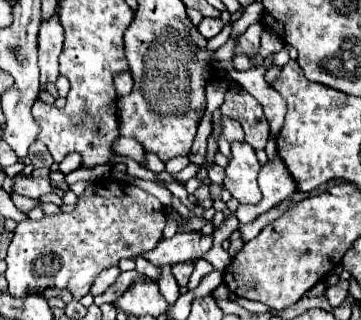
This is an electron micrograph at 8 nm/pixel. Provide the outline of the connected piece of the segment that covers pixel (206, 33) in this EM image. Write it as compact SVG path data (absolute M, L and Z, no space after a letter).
M204 18L204 20L196 26L196 30L200 32L200 36L204 36L206 40L214 38L222 28L224 28L224 24L222 24L220 18Z

